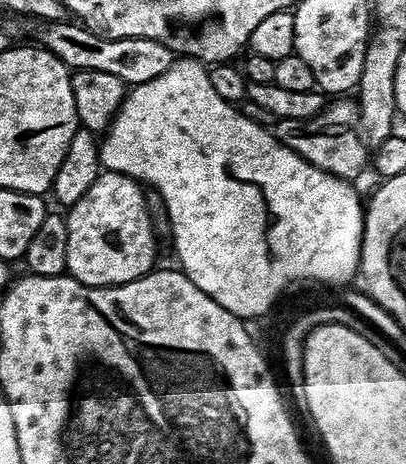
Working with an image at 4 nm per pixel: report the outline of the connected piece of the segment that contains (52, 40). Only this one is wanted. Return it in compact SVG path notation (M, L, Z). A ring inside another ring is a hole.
M66 19L49 22L41 44L52 50L71 70L108 71L133 87L148 83L148 79L156 79L156 75L164 75L164 71L168 71L176 60L176 54L164 47L164 43L156 43L156 39L104 39L81 24L69 25L68 22Z

